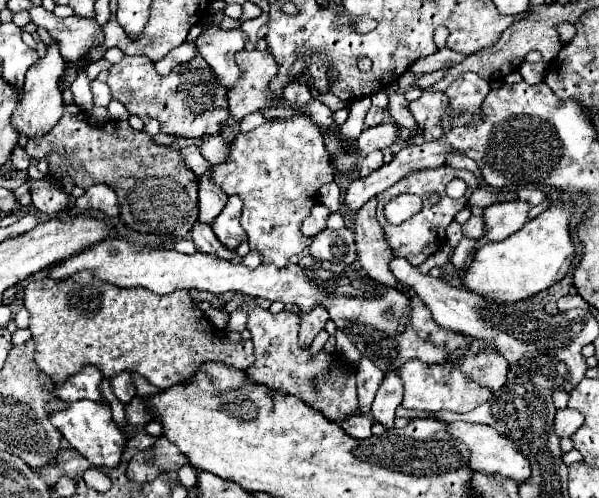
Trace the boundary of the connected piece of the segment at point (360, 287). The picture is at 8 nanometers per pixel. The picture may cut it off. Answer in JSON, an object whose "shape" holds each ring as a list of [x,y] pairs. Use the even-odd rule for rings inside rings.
{"shape":[[[107,238],[89,246],[87,250],[71,256],[65,262],[59,262],[47,270],[49,278],[67,280],[81,270],[91,270],[93,278],[119,286],[119,288],[145,288],[155,294],[169,294],[177,288],[197,288],[211,294],[225,294],[225,292],[243,292],[247,296],[259,296],[269,302],[283,302],[283,304],[297,304],[301,312],[309,312],[317,304],[325,306],[329,316],[333,318],[335,326],[341,328],[349,340],[359,348],[361,354],[367,354],[383,372],[397,372],[403,362],[411,358],[419,358],[421,362],[441,364],[445,362],[447,354],[443,348],[433,346],[417,336],[417,332],[409,324],[409,298],[395,288],[385,288],[371,280],[359,264],[347,266],[341,274],[315,268],[305,270],[297,264],[287,264],[277,268],[273,264],[261,264],[255,270],[249,270],[243,264],[231,264],[227,260],[207,256],[201,252],[195,254],[179,254],[175,250],[165,248],[151,248],[151,246],[137,246],[123,238]],[[393,310],[395,320],[385,320],[385,312]],[[399,316],[407,316],[405,338],[403,332],[397,332]]]}

